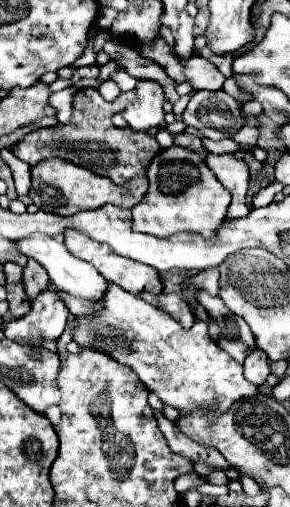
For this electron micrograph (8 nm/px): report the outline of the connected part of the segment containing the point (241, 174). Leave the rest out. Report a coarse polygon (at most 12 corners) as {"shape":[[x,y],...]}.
{"shape":[[208,155],[208,167],[232,195],[228,219],[246,217],[248,165],[234,155]]}

